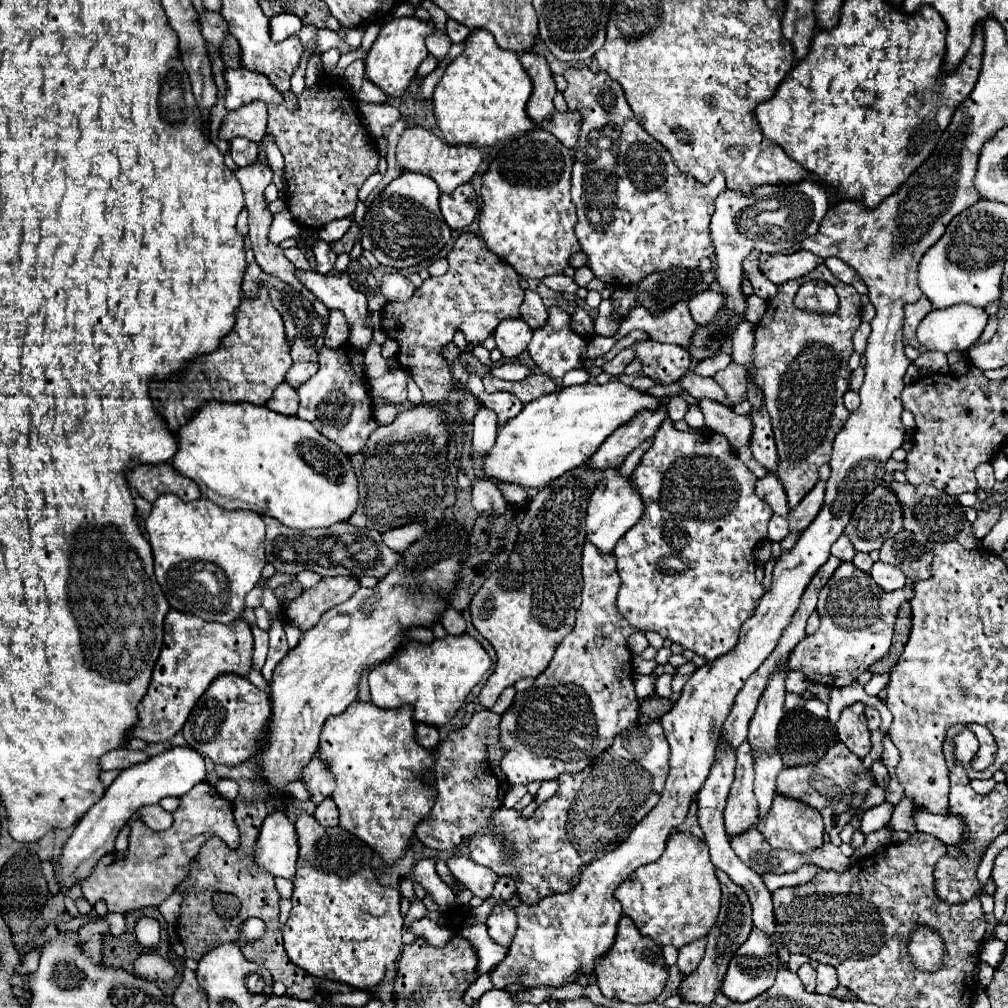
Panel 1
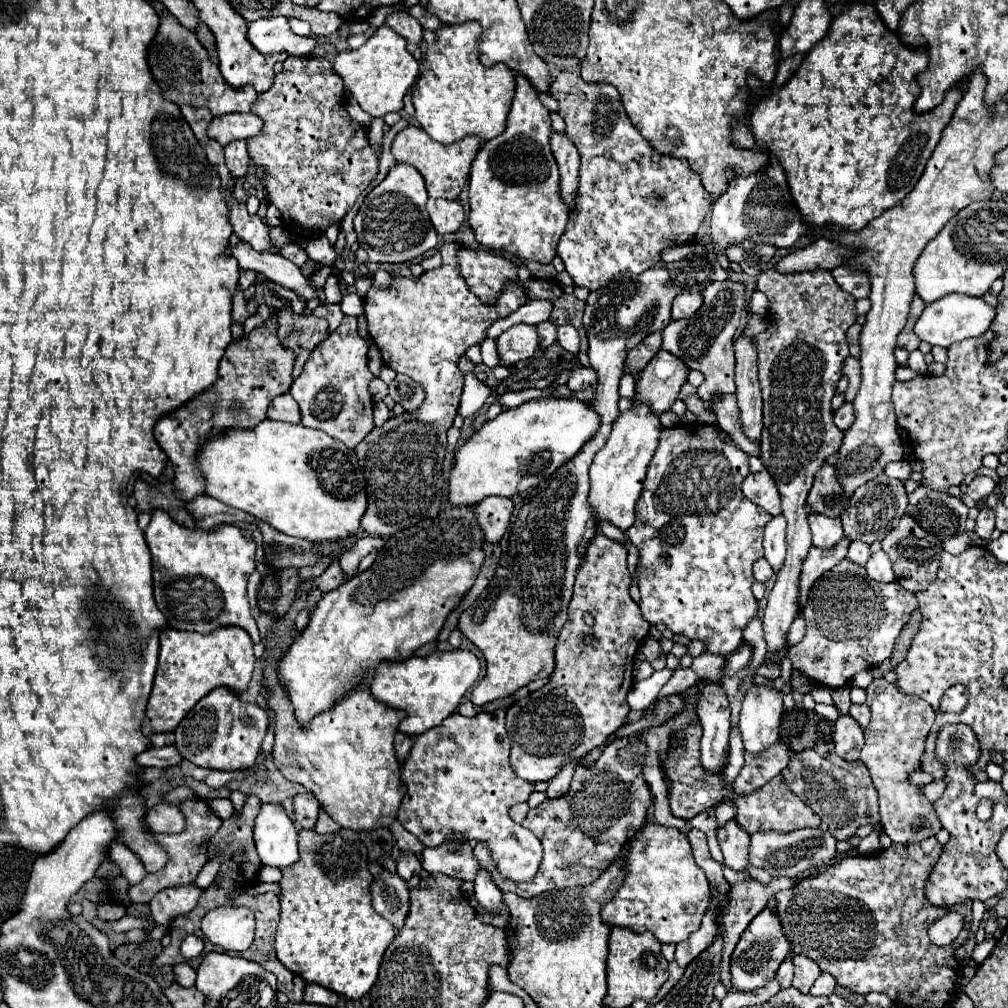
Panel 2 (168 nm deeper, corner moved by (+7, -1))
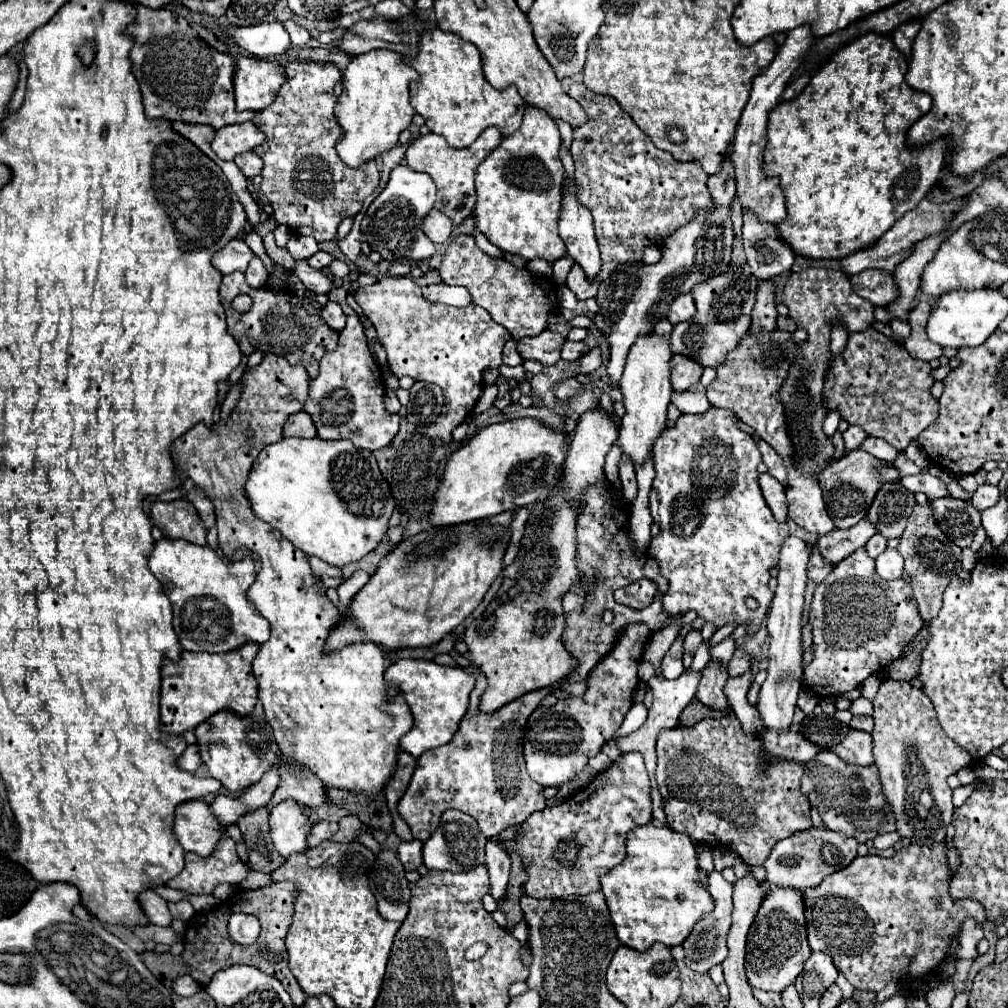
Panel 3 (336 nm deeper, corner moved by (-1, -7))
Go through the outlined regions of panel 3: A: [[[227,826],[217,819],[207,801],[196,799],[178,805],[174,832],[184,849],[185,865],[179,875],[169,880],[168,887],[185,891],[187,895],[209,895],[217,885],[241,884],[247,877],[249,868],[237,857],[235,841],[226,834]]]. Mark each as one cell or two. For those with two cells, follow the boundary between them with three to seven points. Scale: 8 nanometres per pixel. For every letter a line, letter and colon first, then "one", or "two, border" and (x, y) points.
A: two, border (225, 834), (221, 836), (216, 849), (207, 856), (200, 856), (195, 852), (185, 852)

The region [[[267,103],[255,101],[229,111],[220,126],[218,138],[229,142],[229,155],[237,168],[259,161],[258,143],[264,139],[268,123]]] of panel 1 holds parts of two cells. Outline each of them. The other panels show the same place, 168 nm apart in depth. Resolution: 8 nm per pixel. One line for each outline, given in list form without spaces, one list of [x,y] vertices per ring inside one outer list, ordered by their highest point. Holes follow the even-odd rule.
[[[262,101],[231,110],[222,120],[218,138],[230,142],[234,138],[244,137],[261,143],[266,133],[268,117],[267,103]]]
[[[244,137],[234,138],[229,142],[229,155],[237,168],[251,167],[259,161],[258,143]]]

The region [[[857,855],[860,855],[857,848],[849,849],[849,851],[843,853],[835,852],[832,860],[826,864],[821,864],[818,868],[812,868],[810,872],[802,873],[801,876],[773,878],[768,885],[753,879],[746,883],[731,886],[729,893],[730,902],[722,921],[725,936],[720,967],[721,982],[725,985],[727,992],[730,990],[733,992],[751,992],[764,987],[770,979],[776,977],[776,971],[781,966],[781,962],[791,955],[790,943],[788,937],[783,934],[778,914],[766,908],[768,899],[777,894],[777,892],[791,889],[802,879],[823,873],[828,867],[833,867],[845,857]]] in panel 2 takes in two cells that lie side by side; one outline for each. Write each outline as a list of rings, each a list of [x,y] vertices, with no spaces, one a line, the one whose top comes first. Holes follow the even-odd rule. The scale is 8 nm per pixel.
[[[857,848],[849,849],[849,851],[845,852],[835,852],[834,857],[832,857],[832,860],[828,861],[826,864],[821,864],[818,868],[812,868],[810,872],[802,873],[801,876],[797,876],[794,878],[789,877],[779,877],[779,878],[773,878],[772,882],[770,884],[762,884],[759,881],[756,881],[755,879],[747,881],[746,883],[742,884],[735,884],[731,886],[730,893],[729,893],[729,905],[726,909],[726,912],[724,913],[722,925],[724,925],[724,949],[722,954],[722,962],[720,967],[721,972],[721,982],[723,985],[725,985],[727,992],[731,990],[731,975],[730,975],[730,960],[732,958],[732,952],[735,949],[735,946],[739,942],[739,939],[741,938],[741,934],[745,932],[745,929],[747,929],[749,923],[753,921],[753,918],[756,917],[763,909],[766,909],[766,905],[768,903],[768,899],[770,897],[777,894],[777,892],[781,892],[782,890],[791,889],[792,886],[797,885],[799,881],[802,879],[812,877],[819,875],[820,873],[823,873],[828,869],[828,867],[833,867],[836,863],[843,860],[845,857],[854,857],[860,855]]]
[[[769,908],[763,909],[741,934],[741,938],[732,952],[730,960],[731,990],[733,992],[751,992],[764,987],[770,979],[776,977],[776,971],[781,966],[781,962],[790,955],[790,943],[788,937],[783,934],[778,914]]]

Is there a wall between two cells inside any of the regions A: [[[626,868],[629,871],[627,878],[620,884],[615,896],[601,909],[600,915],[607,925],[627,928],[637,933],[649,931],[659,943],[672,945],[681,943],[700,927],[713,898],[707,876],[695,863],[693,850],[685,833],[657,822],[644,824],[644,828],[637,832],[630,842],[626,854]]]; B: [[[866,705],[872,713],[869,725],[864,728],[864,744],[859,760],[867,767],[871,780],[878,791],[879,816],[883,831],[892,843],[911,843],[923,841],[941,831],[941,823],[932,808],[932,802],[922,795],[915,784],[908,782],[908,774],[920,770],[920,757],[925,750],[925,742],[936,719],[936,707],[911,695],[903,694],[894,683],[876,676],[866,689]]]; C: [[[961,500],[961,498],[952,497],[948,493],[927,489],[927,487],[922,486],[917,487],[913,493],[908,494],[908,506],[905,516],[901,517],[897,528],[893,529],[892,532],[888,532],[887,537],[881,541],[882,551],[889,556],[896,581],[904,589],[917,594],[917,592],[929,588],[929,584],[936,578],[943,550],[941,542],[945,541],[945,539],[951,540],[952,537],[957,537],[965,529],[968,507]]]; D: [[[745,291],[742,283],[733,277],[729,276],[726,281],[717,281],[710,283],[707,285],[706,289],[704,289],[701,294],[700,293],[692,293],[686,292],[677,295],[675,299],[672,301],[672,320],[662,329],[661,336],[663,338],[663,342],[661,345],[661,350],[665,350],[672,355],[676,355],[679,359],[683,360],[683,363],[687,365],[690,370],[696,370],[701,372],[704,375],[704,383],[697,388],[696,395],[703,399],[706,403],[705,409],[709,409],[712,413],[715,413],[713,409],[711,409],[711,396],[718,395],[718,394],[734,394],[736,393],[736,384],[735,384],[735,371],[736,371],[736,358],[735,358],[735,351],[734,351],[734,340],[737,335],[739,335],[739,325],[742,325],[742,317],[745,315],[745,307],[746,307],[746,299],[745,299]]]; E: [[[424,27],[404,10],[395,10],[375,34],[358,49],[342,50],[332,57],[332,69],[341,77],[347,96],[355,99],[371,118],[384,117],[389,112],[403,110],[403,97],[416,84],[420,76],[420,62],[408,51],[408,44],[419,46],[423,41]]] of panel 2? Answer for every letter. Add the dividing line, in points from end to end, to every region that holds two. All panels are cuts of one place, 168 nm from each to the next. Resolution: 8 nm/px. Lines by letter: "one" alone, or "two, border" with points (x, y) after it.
A: one
B: one
C: two, border (906, 514), (924, 528), (941, 541)
D: two, border (701, 294), (701, 304), (695, 313), (684, 318), (672, 320)
E: two, border (385, 22), (397, 32), (408, 43)

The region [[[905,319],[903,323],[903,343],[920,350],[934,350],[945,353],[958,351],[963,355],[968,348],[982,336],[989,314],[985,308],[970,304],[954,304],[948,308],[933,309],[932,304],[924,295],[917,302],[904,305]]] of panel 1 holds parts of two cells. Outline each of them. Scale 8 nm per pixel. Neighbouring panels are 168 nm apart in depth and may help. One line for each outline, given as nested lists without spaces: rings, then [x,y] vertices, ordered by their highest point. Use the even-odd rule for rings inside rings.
[[[924,295],[917,302],[904,305],[903,343],[905,346],[922,350],[920,342],[917,340],[916,332],[920,322],[932,309],[932,304]]]
[[[954,304],[948,308],[932,309],[928,315],[920,322],[916,336],[922,350],[934,350],[945,353],[958,351],[963,355],[966,354],[968,348],[975,344],[982,336],[986,322],[988,322],[989,314],[985,308],[971,306],[970,304]]]

